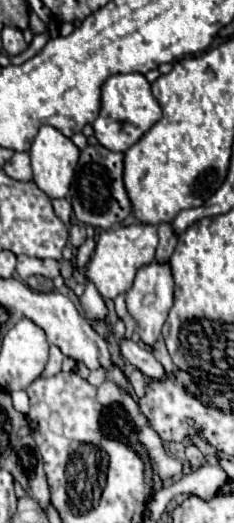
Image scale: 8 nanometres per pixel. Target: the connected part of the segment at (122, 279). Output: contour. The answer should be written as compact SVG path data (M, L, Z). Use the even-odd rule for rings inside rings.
M129 225L111 231L103 231L97 239L95 253L91 255L85 271L85 279L91 281L103 299L115 299L121 293L127 293L133 285L137 271L155 259L157 249L157 227L153 225Z

